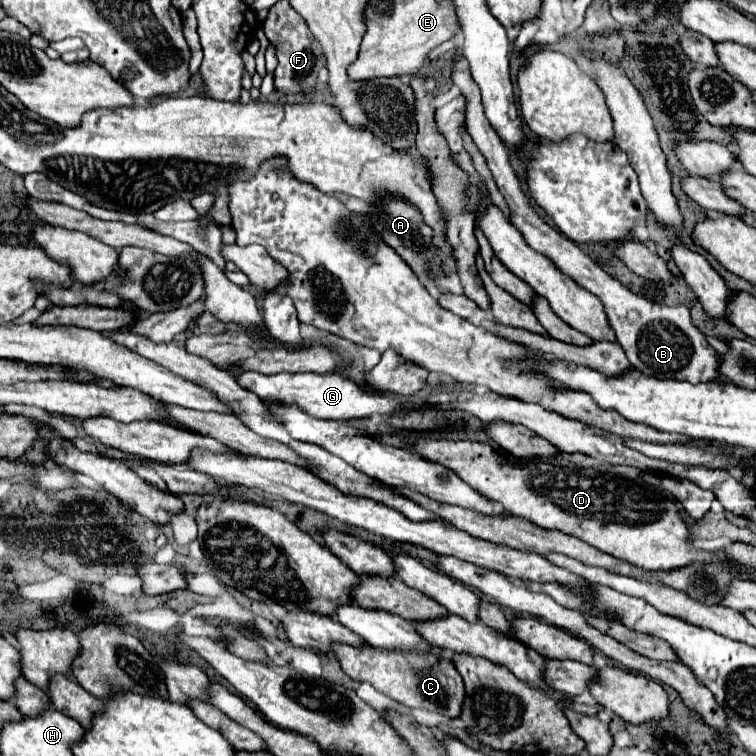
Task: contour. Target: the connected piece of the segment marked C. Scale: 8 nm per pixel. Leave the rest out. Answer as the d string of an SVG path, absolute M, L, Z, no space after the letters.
M336 646L336 658L340 660L342 670L358 682L372 684L378 692L390 696L392 700L408 708L424 708L438 712L446 718L458 718L462 714L462 700L466 698L464 682L454 666L448 662L436 662L436 658L424 658L422 654L400 654L388 650L356 650L350 646Z

